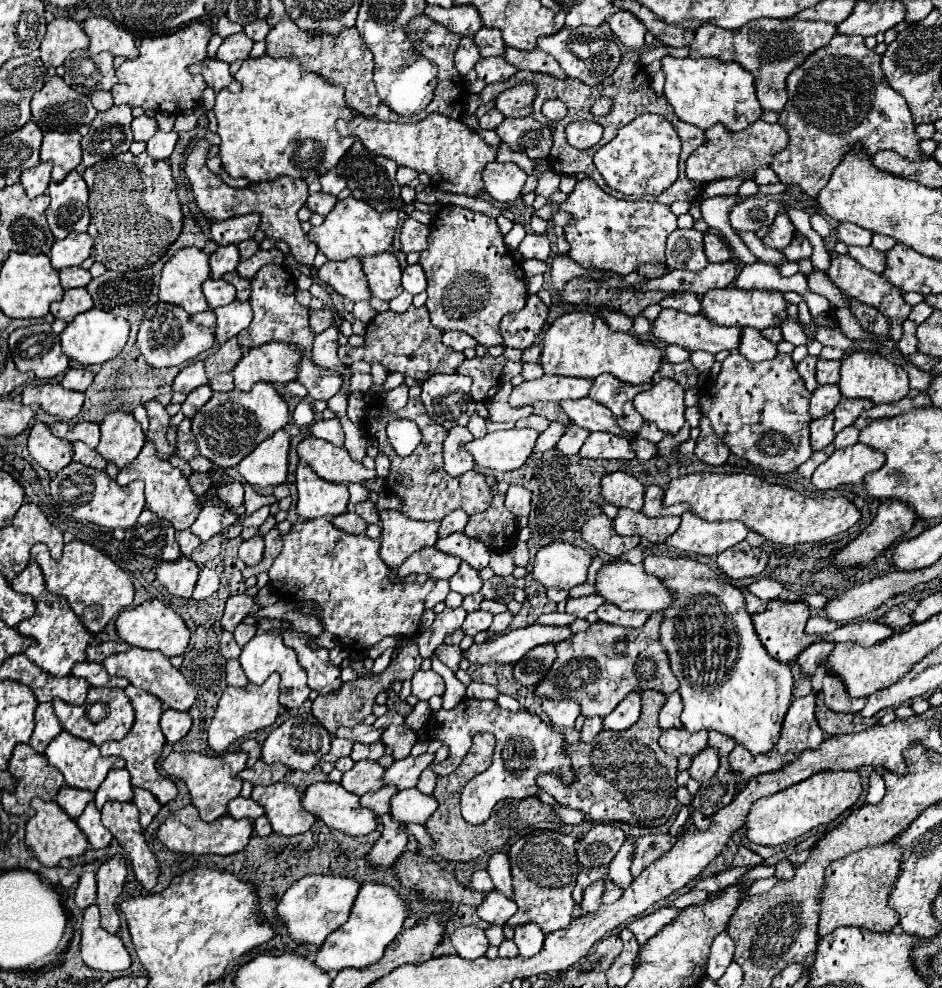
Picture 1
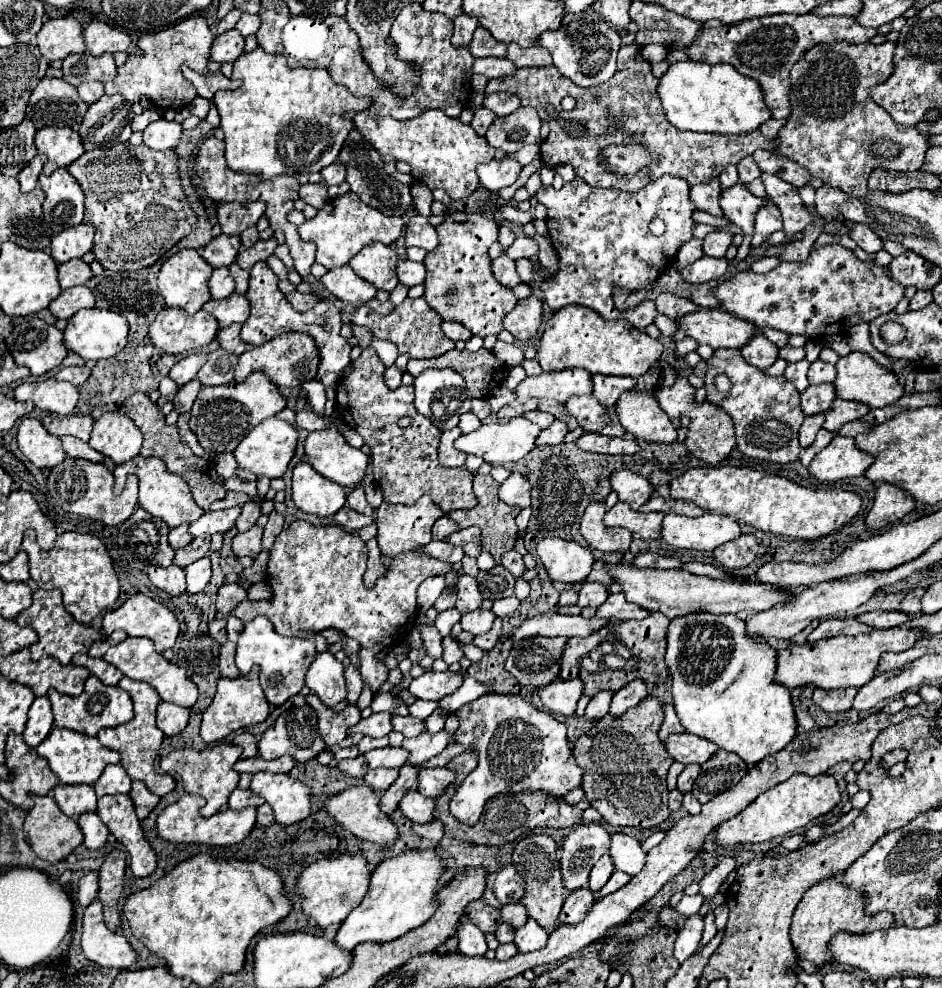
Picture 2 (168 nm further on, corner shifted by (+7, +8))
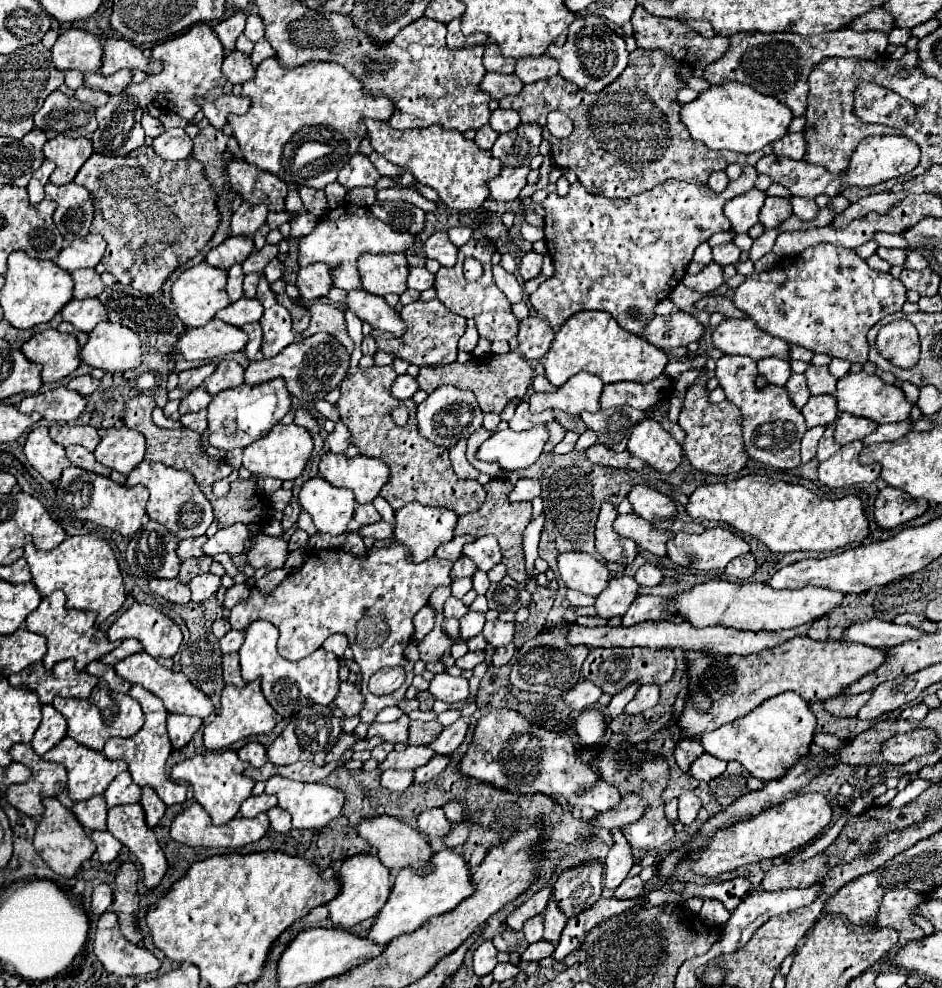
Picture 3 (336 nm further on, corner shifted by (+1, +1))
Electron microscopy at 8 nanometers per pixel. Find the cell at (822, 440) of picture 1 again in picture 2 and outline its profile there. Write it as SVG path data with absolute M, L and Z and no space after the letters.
M812 414L812 416L806 416L802 426L800 426L800 446L806 448L814 442L818 430L822 428L824 424L824 414Z

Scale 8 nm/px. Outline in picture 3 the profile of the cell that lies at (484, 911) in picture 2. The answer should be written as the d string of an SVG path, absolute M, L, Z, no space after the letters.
M506 929L504 933L494 937L494 945L498 951L506 951L506 953L522 953L530 943L524 939L524 933L514 933L512 929Z

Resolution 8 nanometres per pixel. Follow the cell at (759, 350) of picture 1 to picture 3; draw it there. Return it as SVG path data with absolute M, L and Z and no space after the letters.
M768 357L758 361L758 375L764 377L770 385L786 385L786 381L792 375L790 363L778 357Z

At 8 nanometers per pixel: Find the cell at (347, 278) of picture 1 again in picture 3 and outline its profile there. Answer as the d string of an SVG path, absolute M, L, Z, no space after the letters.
M358 289L354 293L348 293L348 307L356 313L358 319L370 323L374 329L388 331L394 337L402 337L406 331L400 313L396 313L396 309L392 309L384 297L370 297L370 293Z

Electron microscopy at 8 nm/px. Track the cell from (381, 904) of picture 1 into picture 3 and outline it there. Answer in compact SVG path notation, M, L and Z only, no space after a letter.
M442 849L434 855L434 873L430 873L430 877L418 877L418 873L410 873L410 869L402 869L402 873L396 875L390 899L380 909L378 919L366 939L388 945L394 937L414 933L430 917L454 911L464 899L470 897L470 893L474 893L474 883L466 859L452 849Z

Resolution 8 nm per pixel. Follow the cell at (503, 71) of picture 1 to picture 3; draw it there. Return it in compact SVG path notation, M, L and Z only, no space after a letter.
M486 73L482 79L482 91L490 95L490 99L500 101L508 95L518 95L524 87L524 83L512 73L512 75L500 75L500 73Z

